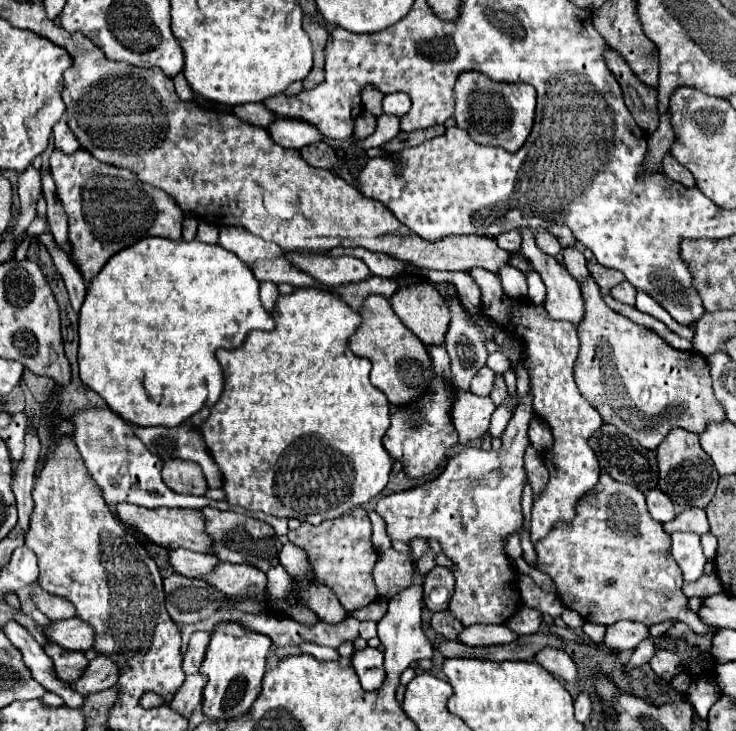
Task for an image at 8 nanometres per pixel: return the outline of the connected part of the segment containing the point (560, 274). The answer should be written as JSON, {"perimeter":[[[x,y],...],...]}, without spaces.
{"perimeter":[[[521,228],[521,254],[529,260],[533,270],[543,278],[547,288],[545,310],[553,320],[569,320],[575,326],[583,316],[583,300],[579,282],[569,276],[567,268],[563,268],[553,256],[541,252],[535,244],[535,234],[531,228]]]}

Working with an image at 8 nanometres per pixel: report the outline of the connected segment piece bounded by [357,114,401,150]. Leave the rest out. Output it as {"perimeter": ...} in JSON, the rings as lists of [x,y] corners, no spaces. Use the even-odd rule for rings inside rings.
{"perimeter":[[[381,114],[379,118],[377,118],[377,130],[369,136],[369,138],[365,138],[365,140],[357,140],[357,144],[359,146],[363,146],[363,148],[375,148],[375,146],[383,146],[383,144],[387,144],[393,136],[397,136],[399,134],[399,118],[397,116],[389,116],[389,114]]]}

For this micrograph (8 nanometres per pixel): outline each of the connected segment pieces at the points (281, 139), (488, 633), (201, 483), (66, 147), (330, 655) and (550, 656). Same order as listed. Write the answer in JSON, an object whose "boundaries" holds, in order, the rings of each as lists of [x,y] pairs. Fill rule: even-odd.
{"boundaries":[[[[293,118],[275,120],[267,128],[267,132],[279,146],[293,148],[293,150],[299,150],[311,142],[323,140],[321,132],[317,132],[317,128],[313,128],[313,124],[303,124],[301,120],[293,120]]],[[[473,624],[465,626],[459,634],[459,640],[467,646],[493,646],[507,644],[517,638],[515,632],[505,628],[503,624]]],[[[165,460],[161,470],[163,482],[179,494],[201,496],[207,492],[207,482],[201,466],[191,460]]],[[[65,122],[53,126],[53,138],[55,138],[55,148],[61,150],[63,154],[75,154],[79,150],[79,142]]],[[[303,642],[301,644],[301,652],[311,654],[313,658],[321,660],[321,662],[329,662],[329,660],[339,660],[339,652],[335,648],[327,648],[327,646],[319,646],[313,642]]],[[[541,648],[535,654],[535,662],[541,664],[555,678],[577,684],[577,666],[561,648]]]]}

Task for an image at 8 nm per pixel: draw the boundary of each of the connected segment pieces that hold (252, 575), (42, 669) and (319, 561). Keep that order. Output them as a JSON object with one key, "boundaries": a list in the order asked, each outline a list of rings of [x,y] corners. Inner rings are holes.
{"boundaries":[[[[219,562],[205,574],[205,582],[227,596],[249,596],[265,590],[267,576],[257,572],[257,568],[249,568],[247,564]]],[[[11,620],[1,630],[13,642],[13,646],[17,646],[21,650],[23,662],[31,670],[33,680],[37,680],[47,692],[61,696],[69,708],[79,708],[83,704],[85,698],[81,698],[81,694],[73,692],[73,688],[69,688],[69,684],[55,678],[53,664],[51,664],[49,656],[43,652],[41,644],[27,632],[27,628],[23,628],[21,624]]],[[[355,508],[351,514],[345,514],[345,516],[335,518],[335,520],[325,520],[325,522],[321,522],[317,526],[303,522],[297,530],[289,532],[289,540],[293,544],[297,544],[299,548],[307,550],[317,578],[323,584],[327,584],[329,588],[333,588],[333,592],[337,594],[337,598],[339,598],[339,602],[343,604],[345,610],[363,608],[363,606],[371,604],[377,598],[377,588],[375,588],[373,576],[371,576],[371,570],[375,566],[375,560],[377,560],[377,550],[371,544],[371,522],[369,522],[369,516],[367,516],[367,512],[363,508]]]]}

